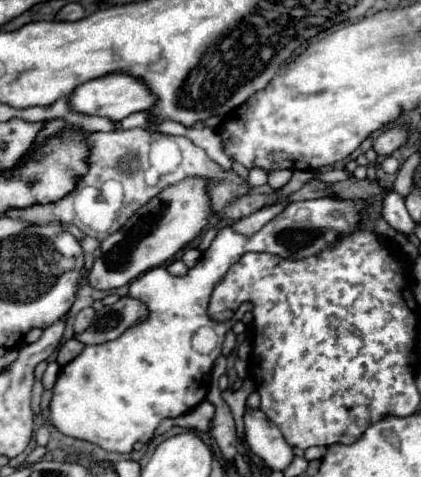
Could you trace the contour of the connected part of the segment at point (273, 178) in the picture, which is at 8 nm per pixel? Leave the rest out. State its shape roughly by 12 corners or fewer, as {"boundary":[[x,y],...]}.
{"boundary":[[275,170],[269,174],[269,184],[279,190],[291,180],[291,170]]}

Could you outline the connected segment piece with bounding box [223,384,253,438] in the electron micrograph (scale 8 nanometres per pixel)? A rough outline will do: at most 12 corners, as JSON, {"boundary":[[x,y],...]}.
{"boundary":[[251,384],[239,390],[225,390],[223,400],[229,404],[237,436],[243,438],[245,400],[253,390]]}

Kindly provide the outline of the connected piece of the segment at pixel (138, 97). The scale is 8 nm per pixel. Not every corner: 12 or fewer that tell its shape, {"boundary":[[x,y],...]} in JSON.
{"boundary":[[127,72],[73,90],[73,112],[123,120],[153,108],[153,94]]}

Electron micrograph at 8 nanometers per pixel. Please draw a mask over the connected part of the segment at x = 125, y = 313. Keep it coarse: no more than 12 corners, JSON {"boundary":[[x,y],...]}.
{"boundary":[[125,296],[99,310],[81,344],[115,340],[147,316],[145,304]]}

